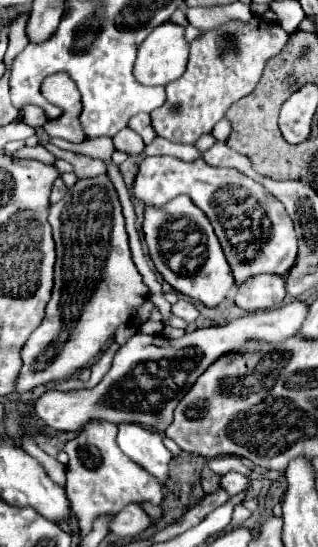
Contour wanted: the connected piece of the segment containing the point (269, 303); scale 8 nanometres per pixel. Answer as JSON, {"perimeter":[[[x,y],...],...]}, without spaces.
{"perimeter":[[[262,274],[248,278],[244,284],[238,286],[236,292],[236,306],[246,312],[270,310],[282,306],[286,300],[286,286],[284,280],[276,274]]]}

